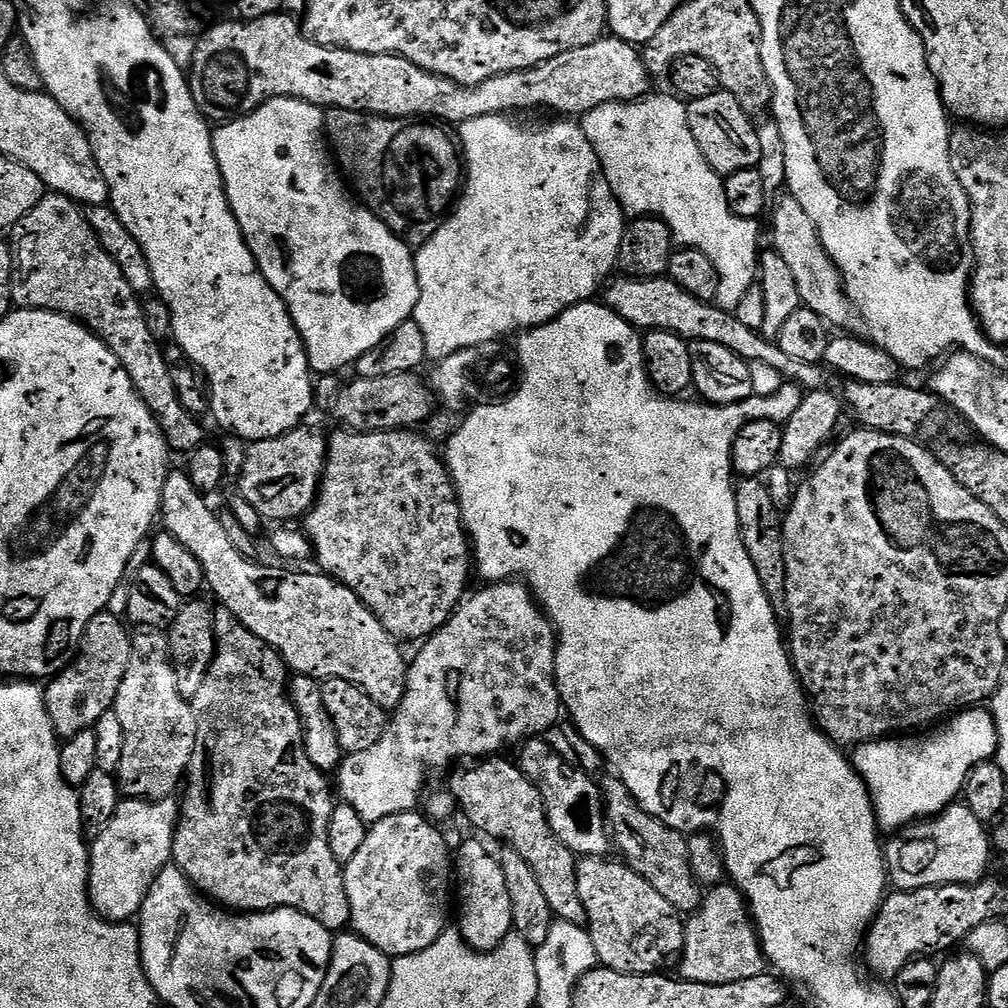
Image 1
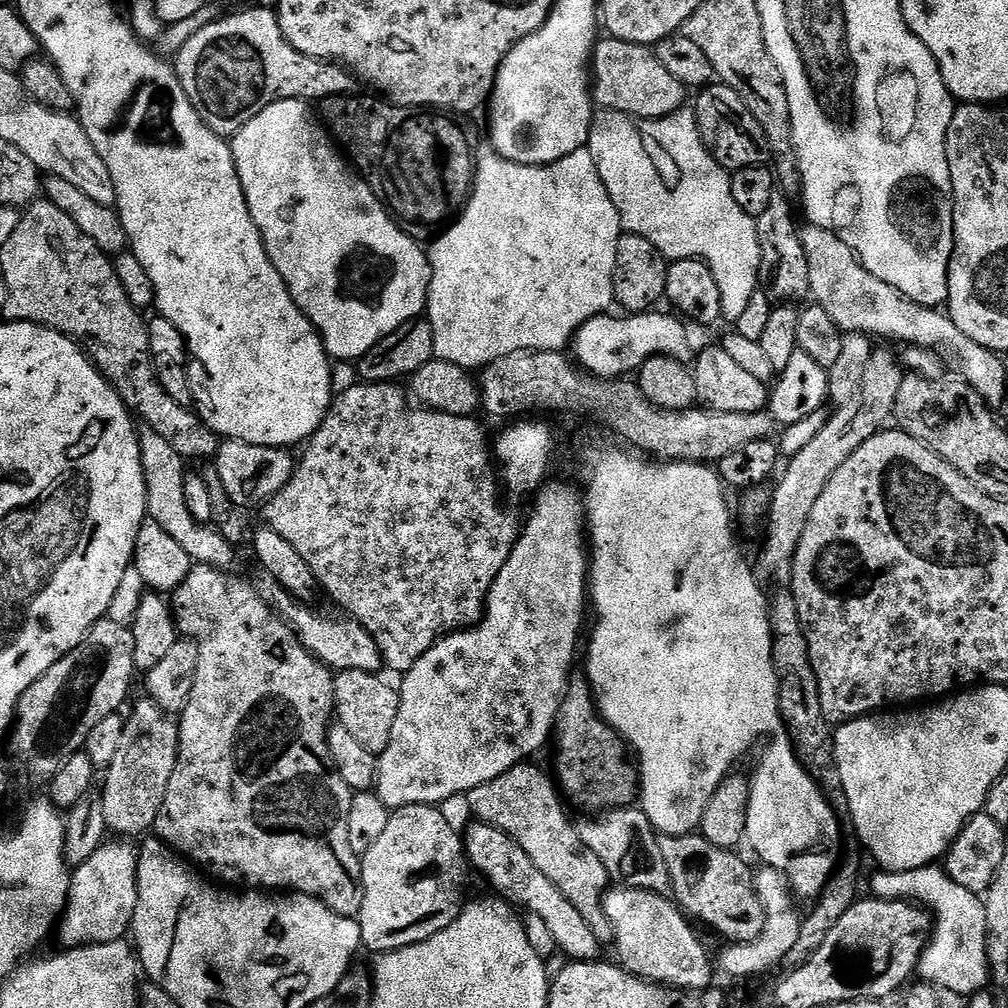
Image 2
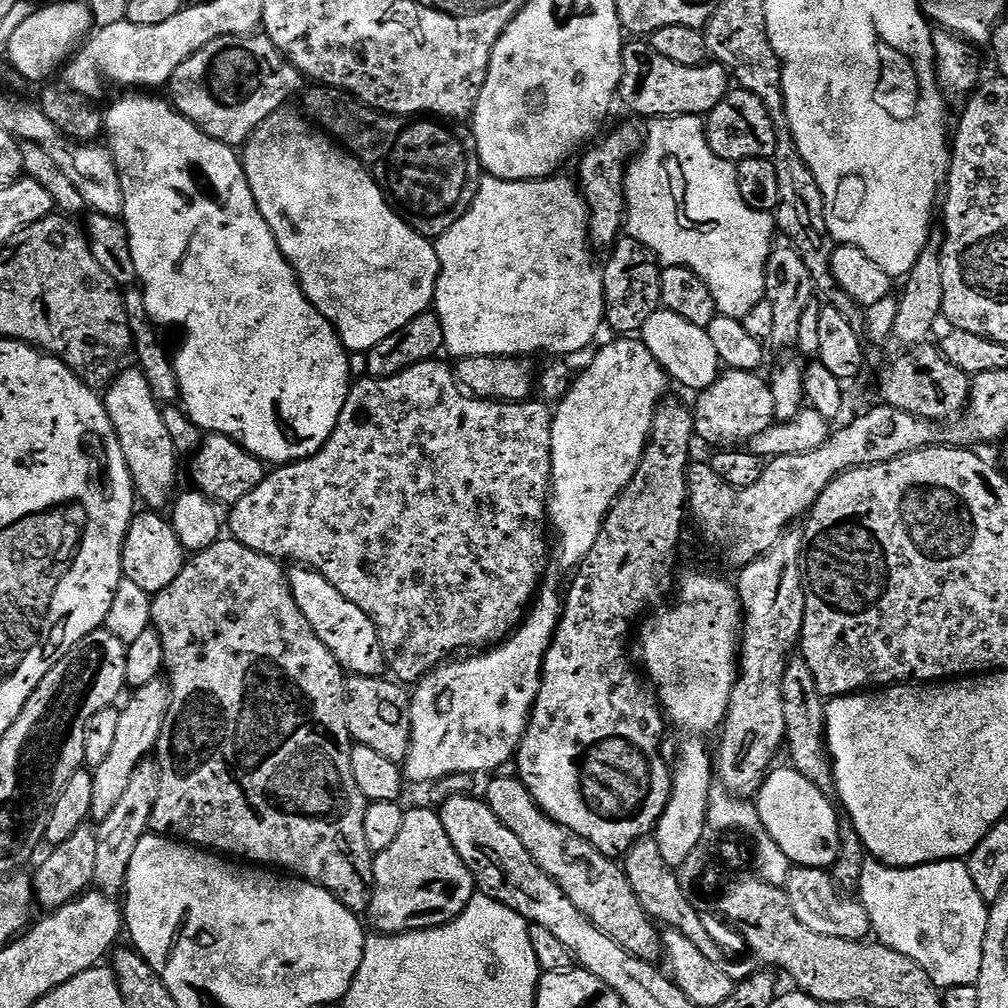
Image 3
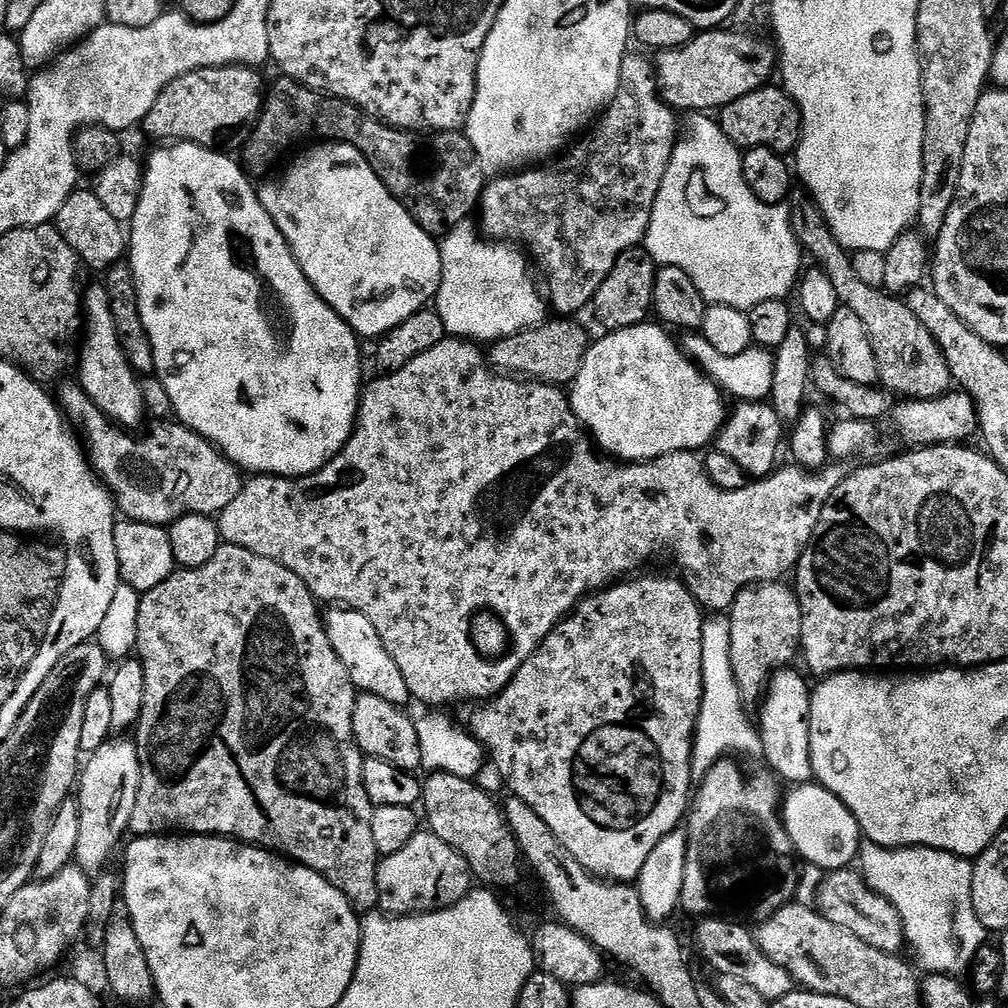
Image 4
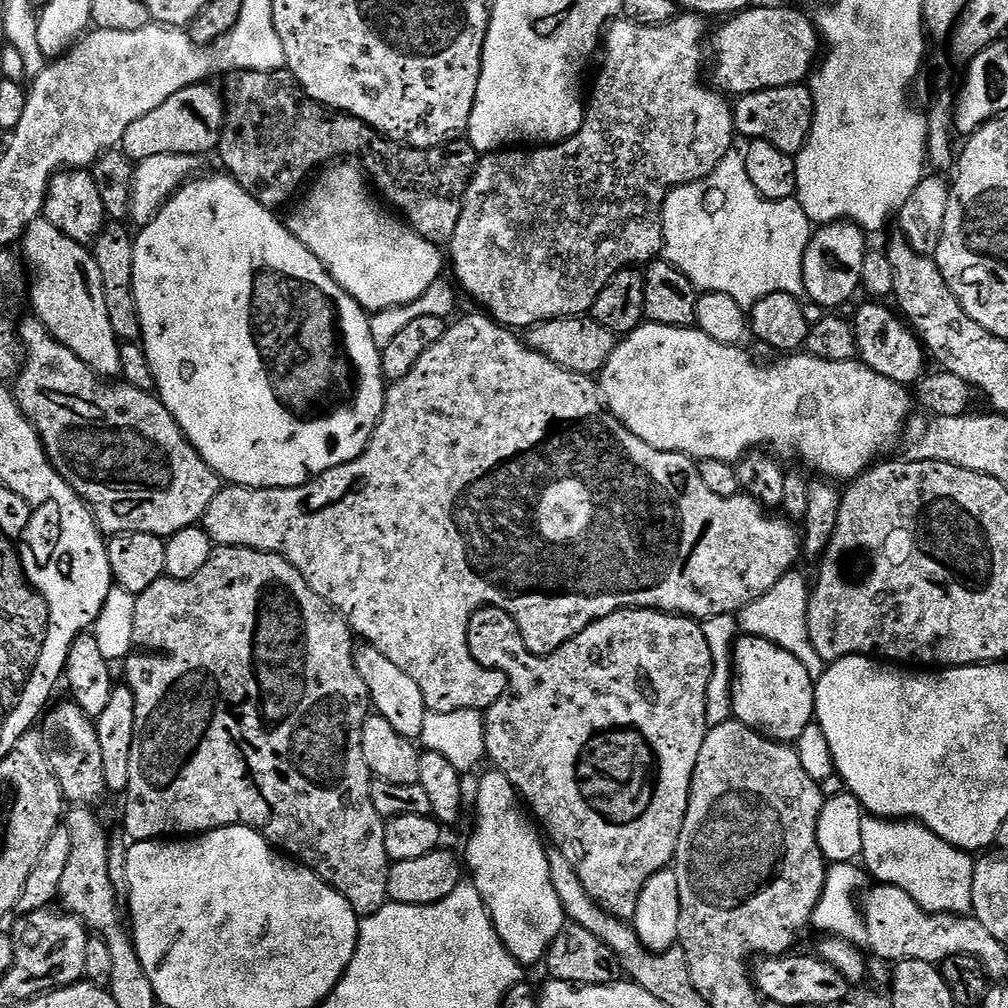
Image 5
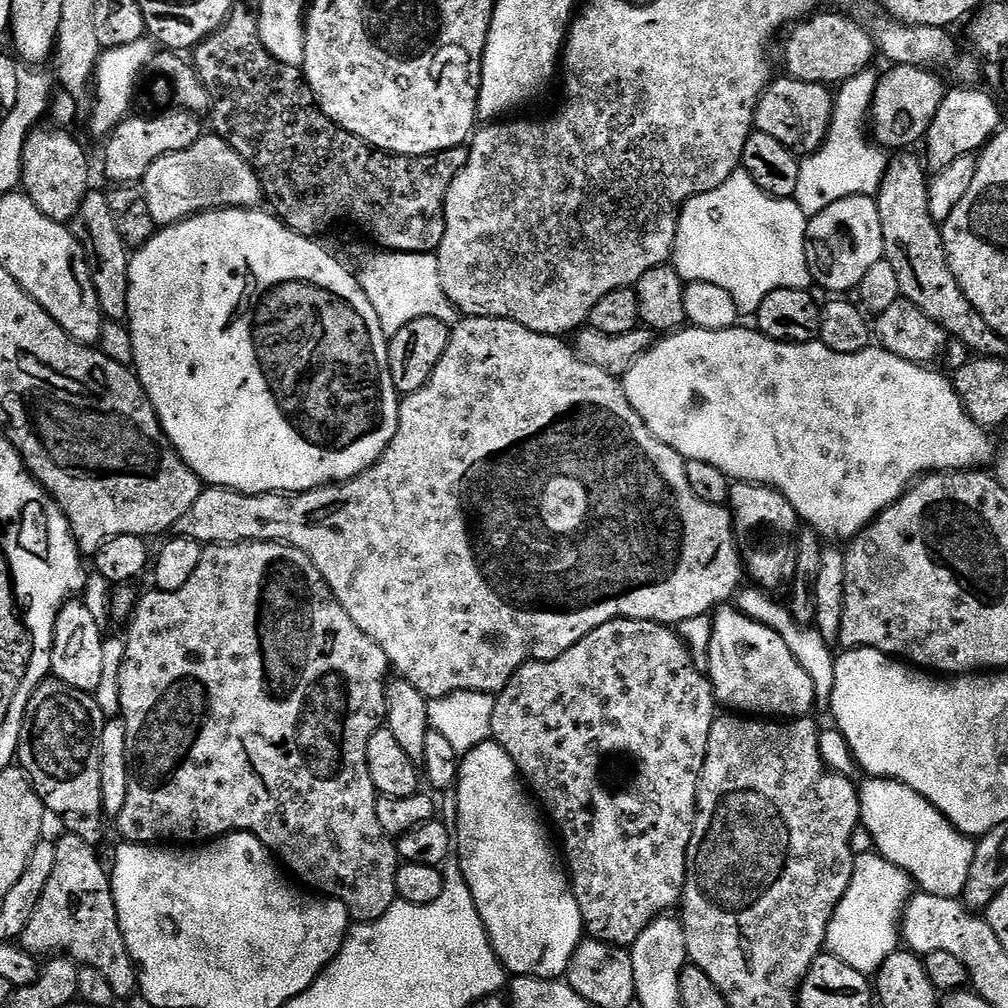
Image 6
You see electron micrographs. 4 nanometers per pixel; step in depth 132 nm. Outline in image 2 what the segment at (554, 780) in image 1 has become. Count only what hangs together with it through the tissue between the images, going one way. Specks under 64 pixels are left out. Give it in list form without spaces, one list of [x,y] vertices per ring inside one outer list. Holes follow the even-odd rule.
[[[617,808],[605,816],[608,816],[605,820],[588,820],[585,824],[581,823],[579,830],[582,842],[586,842],[586,846],[590,846],[594,854],[598,854],[598,858],[602,858],[602,866],[606,866],[609,877],[626,888],[667,893],[672,887],[670,874],[666,870],[666,861],[662,858],[658,833],[643,808]]]

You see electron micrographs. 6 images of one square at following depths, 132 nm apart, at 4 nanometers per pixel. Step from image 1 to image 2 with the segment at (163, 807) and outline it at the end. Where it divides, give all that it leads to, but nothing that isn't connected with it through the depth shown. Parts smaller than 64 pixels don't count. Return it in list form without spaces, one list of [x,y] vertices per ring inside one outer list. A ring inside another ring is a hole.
[[[106,842],[86,862],[75,865],[72,872],[72,885],[68,891],[68,905],[64,908],[58,920],[58,932],[65,949],[79,948],[85,944],[109,944],[115,940],[124,940],[129,935],[132,927],[132,919],[138,906],[138,859],[137,849],[131,848],[131,843]]]

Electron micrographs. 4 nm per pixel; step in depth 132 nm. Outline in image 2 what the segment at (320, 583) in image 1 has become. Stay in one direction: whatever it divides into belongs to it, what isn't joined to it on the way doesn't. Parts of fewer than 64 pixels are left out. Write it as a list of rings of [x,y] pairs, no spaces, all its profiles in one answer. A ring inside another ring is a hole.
[[[141,427],[138,435],[148,499],[147,519],[158,522],[158,526],[162,526],[162,530],[166,530],[170,538],[175,538],[182,546],[182,550],[186,550],[186,554],[190,554],[195,563],[209,564],[225,570],[231,569],[232,563],[236,560],[235,554],[232,553],[235,552],[234,545],[226,542],[226,538],[222,538],[222,534],[215,528],[198,523],[186,507],[186,494],[182,491],[186,462],[159,434],[154,434],[154,430]],[[277,591],[274,607],[287,620],[288,625],[296,631],[296,635],[316,659],[327,664],[332,670],[362,670],[363,672],[379,673],[382,668],[380,648],[374,642],[371,632],[360,624],[360,621],[340,616],[323,616],[320,612],[308,608],[307,603],[301,602],[288,595],[287,592]]]

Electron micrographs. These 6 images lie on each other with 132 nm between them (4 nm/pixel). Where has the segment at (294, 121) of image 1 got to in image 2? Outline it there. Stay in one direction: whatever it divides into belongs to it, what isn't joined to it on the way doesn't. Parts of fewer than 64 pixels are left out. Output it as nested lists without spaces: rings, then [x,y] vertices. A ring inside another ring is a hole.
[[[276,100],[270,106],[266,106],[266,110],[262,110],[262,114],[258,114],[258,118],[250,118],[250,122],[246,122],[246,126],[242,126],[242,130],[231,137],[230,147],[238,170],[240,185],[250,210],[250,218],[254,222],[254,226],[258,226],[270,262],[274,262],[278,274],[282,274],[282,282],[286,282],[288,292],[302,310],[302,314],[320,333],[320,339],[324,342],[324,350],[329,357],[336,362],[339,360],[356,362],[382,338],[386,338],[394,330],[398,330],[398,326],[402,326],[407,320],[417,319],[425,311],[428,287],[432,281],[432,262],[429,253],[425,249],[423,252],[420,249],[423,247],[413,237],[404,233],[403,227],[393,219],[363,175],[357,174],[355,171],[352,173],[348,169],[349,161],[338,151],[333,137],[326,131],[325,125],[318,119],[317,113],[313,109],[312,113],[308,108],[311,107],[290,106],[287,100]]]

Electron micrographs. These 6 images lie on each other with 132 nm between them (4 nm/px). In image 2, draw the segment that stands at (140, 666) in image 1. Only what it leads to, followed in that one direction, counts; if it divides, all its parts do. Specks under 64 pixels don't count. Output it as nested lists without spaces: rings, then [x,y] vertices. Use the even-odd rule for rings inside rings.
[[[143,699],[133,706],[132,713],[127,713],[122,743],[118,745],[118,754],[114,754],[114,762],[110,762],[106,769],[105,776],[108,777],[102,787],[109,833],[117,832],[120,838],[143,837],[155,829],[162,802],[166,798],[166,786],[170,786],[178,758],[179,723],[155,700]]]

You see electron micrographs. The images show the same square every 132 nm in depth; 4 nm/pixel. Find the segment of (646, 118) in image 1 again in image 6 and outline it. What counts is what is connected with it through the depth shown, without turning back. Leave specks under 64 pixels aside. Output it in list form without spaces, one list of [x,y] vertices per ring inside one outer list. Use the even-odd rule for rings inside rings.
[[[737,170],[714,190],[691,196],[680,210],[676,241],[672,247],[671,265],[689,284],[713,283],[730,294],[740,314],[755,314],[762,306],[766,294],[774,290],[805,290],[812,284],[812,275],[806,258],[806,230],[809,217],[796,204],[795,199],[779,200],[767,196],[750,178],[750,174]]]

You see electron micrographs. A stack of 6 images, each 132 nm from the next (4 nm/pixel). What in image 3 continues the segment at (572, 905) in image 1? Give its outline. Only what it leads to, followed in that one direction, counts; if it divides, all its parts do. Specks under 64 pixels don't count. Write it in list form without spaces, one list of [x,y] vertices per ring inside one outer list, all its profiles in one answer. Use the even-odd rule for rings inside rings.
[[[515,775],[499,776],[492,778],[497,780],[489,782],[486,793],[490,810],[498,814],[498,822],[502,822],[510,834],[516,835],[518,842],[526,846],[530,858],[538,862],[540,869],[551,880],[558,882],[562,894],[566,894],[566,898],[570,898],[570,902],[574,902],[580,913],[594,922],[602,934],[614,938],[622,950],[634,954],[638,959],[655,961],[658,956],[657,929],[652,917],[642,910],[642,902],[638,902],[623,867],[613,857],[597,852],[590,842],[578,834],[566,830],[566,826],[551,820],[536,805],[530,790],[526,790],[526,786]]]

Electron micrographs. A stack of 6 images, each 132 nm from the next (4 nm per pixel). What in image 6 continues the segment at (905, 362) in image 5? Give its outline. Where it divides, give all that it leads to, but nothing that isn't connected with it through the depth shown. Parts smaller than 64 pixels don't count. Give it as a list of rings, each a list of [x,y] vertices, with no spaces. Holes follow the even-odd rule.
[[[906,299],[895,300],[887,310],[882,310],[874,320],[874,340],[879,347],[885,348],[903,360],[925,366],[935,365],[937,360],[940,365],[948,370],[955,370],[967,363],[970,359],[968,348],[960,340],[956,340],[938,322],[926,318],[914,302]]]

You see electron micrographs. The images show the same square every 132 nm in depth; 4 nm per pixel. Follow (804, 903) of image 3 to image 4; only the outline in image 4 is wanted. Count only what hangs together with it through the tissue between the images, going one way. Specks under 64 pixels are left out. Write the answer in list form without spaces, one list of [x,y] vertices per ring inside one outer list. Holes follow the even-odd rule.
[[[829,871],[821,879],[815,907],[827,920],[834,922],[834,926],[842,926],[842,930],[850,930],[850,934],[874,946],[874,950],[899,953],[900,947],[902,949],[905,947],[904,924],[898,918],[898,910],[894,910],[894,906],[890,906],[890,902],[886,902],[882,894],[869,888],[859,871]]]

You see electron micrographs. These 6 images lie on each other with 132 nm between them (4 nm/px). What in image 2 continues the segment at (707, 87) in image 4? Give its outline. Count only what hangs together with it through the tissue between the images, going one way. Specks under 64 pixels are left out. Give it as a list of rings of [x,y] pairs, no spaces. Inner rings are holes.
[[[604,38],[597,43],[590,65],[590,87],[595,107],[624,112],[638,120],[661,120],[685,107],[686,89],[658,62],[655,51],[642,44]]]

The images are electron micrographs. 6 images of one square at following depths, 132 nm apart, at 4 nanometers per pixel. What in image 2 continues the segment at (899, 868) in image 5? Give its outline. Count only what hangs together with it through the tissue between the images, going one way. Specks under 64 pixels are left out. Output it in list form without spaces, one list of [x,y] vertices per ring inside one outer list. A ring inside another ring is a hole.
[[[929,866],[905,872],[880,870],[877,873],[872,880],[871,895],[873,897],[882,900],[911,900],[932,913],[934,921],[932,939],[928,941],[920,959],[919,979],[931,984],[937,990],[953,992],[961,998],[972,996],[975,992],[985,991],[990,984],[990,969],[986,954],[986,910],[983,899],[977,893],[966,890],[966,886],[958,886],[958,882],[954,882],[954,878],[950,878],[947,871],[940,866]]]

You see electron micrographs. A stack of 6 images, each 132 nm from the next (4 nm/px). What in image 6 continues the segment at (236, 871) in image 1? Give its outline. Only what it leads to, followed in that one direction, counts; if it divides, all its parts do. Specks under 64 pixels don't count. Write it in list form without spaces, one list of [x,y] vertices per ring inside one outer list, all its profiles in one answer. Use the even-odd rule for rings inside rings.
[[[243,540],[241,544],[210,544],[204,548],[202,562],[198,562],[198,570],[194,570],[194,575],[190,577],[190,582],[182,586],[182,590],[173,592],[161,592],[151,590],[139,597],[136,602],[136,610],[130,617],[132,625],[128,628],[128,645],[124,648],[124,661],[120,664],[120,712],[119,715],[126,726],[126,750],[128,751],[128,773],[130,774],[130,790],[126,790],[126,806],[122,806],[120,815],[115,817],[114,824],[118,831],[124,835],[123,839],[130,844],[151,844],[153,846],[164,846],[171,842],[176,846],[196,846],[201,842],[215,840],[217,836],[226,836],[230,832],[253,832],[260,841],[268,848],[269,852],[276,857],[277,861],[293,877],[305,880],[309,884],[309,889],[323,894],[333,900],[341,900],[348,907],[348,915],[356,922],[371,922],[382,918],[386,910],[395,904],[398,897],[396,894],[396,871],[400,869],[401,858],[396,853],[396,840],[382,830],[378,822],[378,806],[376,805],[377,791],[374,782],[370,782],[370,766],[366,766],[366,746],[370,746],[370,738],[385,723],[388,711],[386,710],[386,690],[390,683],[390,665],[382,646],[374,642],[342,610],[342,606],[334,598],[330,586],[318,574],[318,566],[302,550],[298,550],[289,544],[279,544],[278,542],[266,542],[265,540]]]

